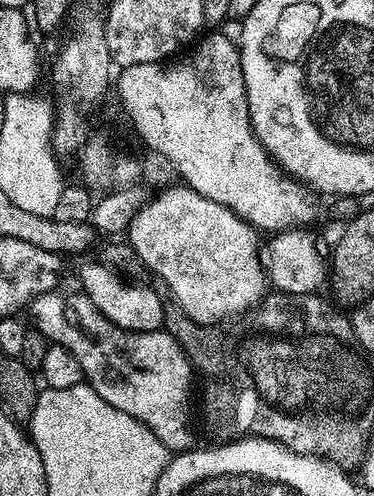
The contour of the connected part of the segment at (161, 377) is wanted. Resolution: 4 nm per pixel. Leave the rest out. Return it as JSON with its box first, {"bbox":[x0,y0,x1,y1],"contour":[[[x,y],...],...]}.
{"bbox":[27,290,195,454],"contour":[[[54,290],[51,292],[43,293],[41,296],[35,296],[27,304],[27,311],[29,310],[28,319],[32,321],[35,328],[42,333],[48,340],[49,344],[58,344],[63,346],[69,351],[75,358],[75,362],[79,362],[81,367],[81,375],[93,387],[99,394],[99,398],[103,398],[111,406],[115,406],[115,410],[123,410],[123,414],[131,414],[131,418],[135,418],[139,422],[143,422],[148,426],[151,431],[159,438],[159,442],[163,442],[165,447],[169,449],[170,453],[180,454],[186,450],[194,447],[195,441],[193,441],[193,432],[189,429],[189,391],[195,388],[195,373],[193,368],[189,365],[189,359],[185,356],[185,351],[179,346],[177,339],[167,331],[159,332],[132,332],[126,328],[120,328],[115,326],[115,322],[110,320],[103,315],[102,312],[97,309],[95,302],[91,302],[91,298],[85,295],[80,290],[74,290],[74,292],[61,292],[62,290]]]}

